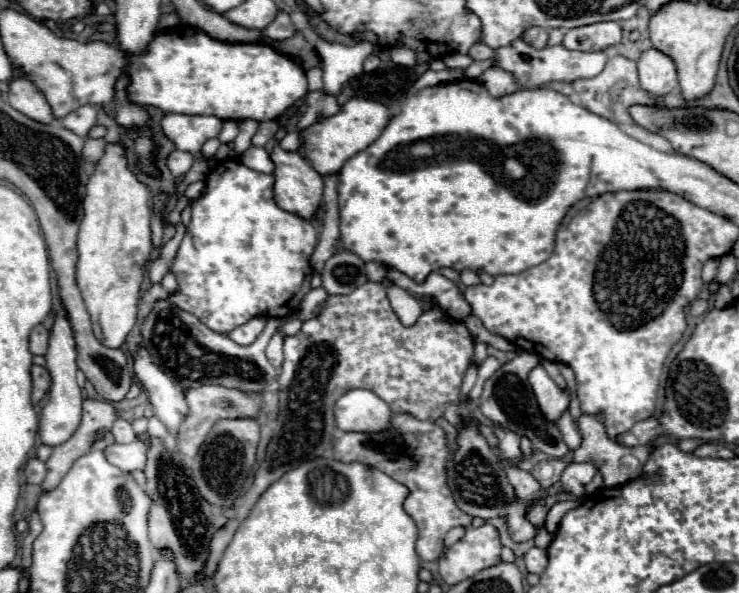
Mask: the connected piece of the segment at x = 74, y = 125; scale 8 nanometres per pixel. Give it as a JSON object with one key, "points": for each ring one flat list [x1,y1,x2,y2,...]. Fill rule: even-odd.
{"points":[[82,106,62,118,62,126,82,138,88,134,88,130,94,124,96,124,96,108,94,106]]}

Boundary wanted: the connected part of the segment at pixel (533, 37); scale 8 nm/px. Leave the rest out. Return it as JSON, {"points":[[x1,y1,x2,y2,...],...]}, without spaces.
{"points":[[530,28,530,30,526,30,524,42,532,44,534,48,538,48,538,50,544,48,546,40,548,40,548,30,544,30,544,28]]}

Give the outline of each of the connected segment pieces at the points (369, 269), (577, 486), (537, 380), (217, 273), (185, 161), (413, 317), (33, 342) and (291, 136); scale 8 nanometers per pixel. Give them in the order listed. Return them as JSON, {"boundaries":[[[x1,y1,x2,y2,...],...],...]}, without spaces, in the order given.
{"boundaries":[[[368,262,366,264,366,276,370,282,382,282,386,278,388,270,384,264,378,264,378,262]],[[570,462,570,466,562,472,560,482,566,492,572,492,574,496,585,497,586,484,591,482,596,472,596,467,590,462,584,462,584,464]],[[540,364,530,370,528,382,534,390,534,396,536,396,536,402,538,402,538,408,542,412,542,416,548,422,556,422,560,418,560,414,568,408,568,400,570,400,568,392,562,392,552,382,548,372]],[[236,158,218,160,206,178,204,194,192,204,192,220,170,268,178,280,178,290,168,300,200,318,218,334,228,334,254,316,282,318,294,314,300,300,312,290,310,256,318,242,316,228,310,220,278,208,272,184,272,174,254,172]],[[174,150,168,156,166,164,168,164,168,170,172,172,172,176,178,178,178,176,184,176,190,170,190,166,194,164,194,156,188,154,188,152,182,152,182,150]],[[390,286,386,292,388,292,388,300,390,300,396,316,406,326,412,326,428,310,428,306,424,306,424,302,410,296,406,290,402,290,398,286]],[[40,324,40,326,36,326,34,330,32,330,32,334,30,334,30,352,32,354,46,354,46,348,48,348,48,330]],[[288,132,280,142,278,142,278,146,280,148,284,148,284,150,292,150,292,152,296,152,298,150,298,146,300,146,300,134,296,134,296,132]]]}

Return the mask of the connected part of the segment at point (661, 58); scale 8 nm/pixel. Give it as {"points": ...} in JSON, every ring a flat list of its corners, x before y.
{"points":[[650,48,640,56,638,74,642,88,654,96,664,96,678,88,676,64,670,56,656,48]]}

